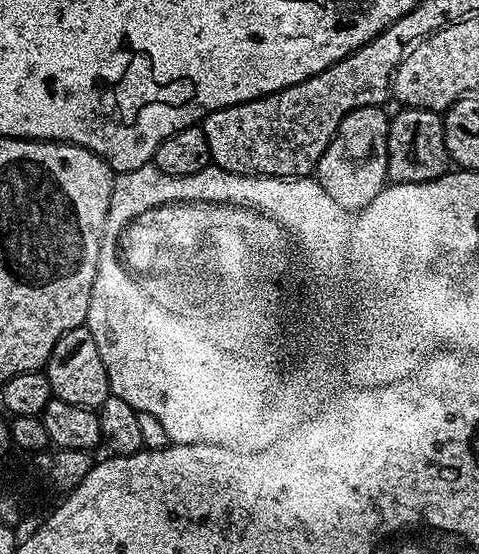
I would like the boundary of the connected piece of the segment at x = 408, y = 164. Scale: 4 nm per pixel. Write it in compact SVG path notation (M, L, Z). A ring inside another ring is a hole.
M427 108L398 109L396 116L390 117L389 146L387 147L387 179L393 184L416 184L436 180L449 171L449 157L445 146L445 130L443 129L443 116L437 112L430 112Z

